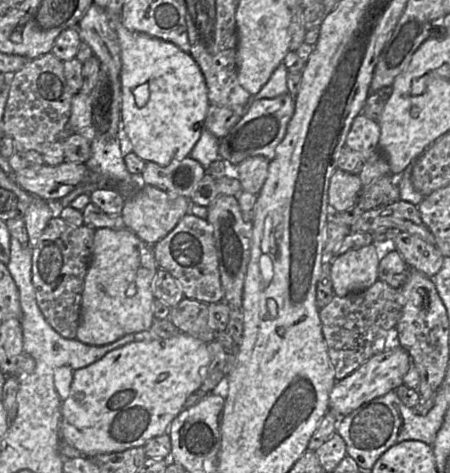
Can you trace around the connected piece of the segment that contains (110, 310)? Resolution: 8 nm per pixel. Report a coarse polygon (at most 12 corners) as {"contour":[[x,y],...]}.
{"contour":[[95,230],[77,340],[150,329],[152,246]]}

